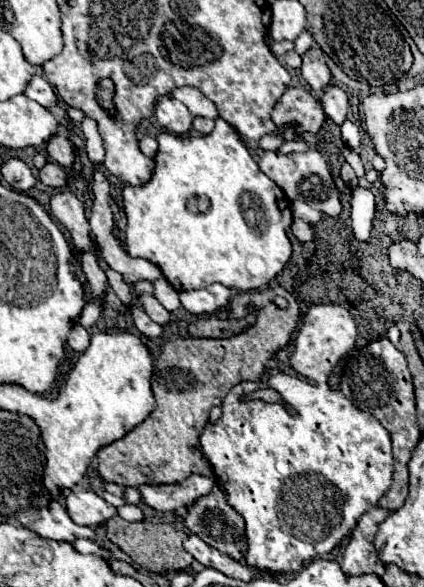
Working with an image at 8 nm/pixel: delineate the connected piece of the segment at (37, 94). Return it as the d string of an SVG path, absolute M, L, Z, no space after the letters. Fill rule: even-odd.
M33 75L33 77L29 79L29 85L27 85L27 89L25 89L25 95L27 95L29 99L37 101L39 105L47 107L47 109L57 101L57 97L55 97L55 93L53 93L53 87L49 85L49 81L47 81L43 75Z

